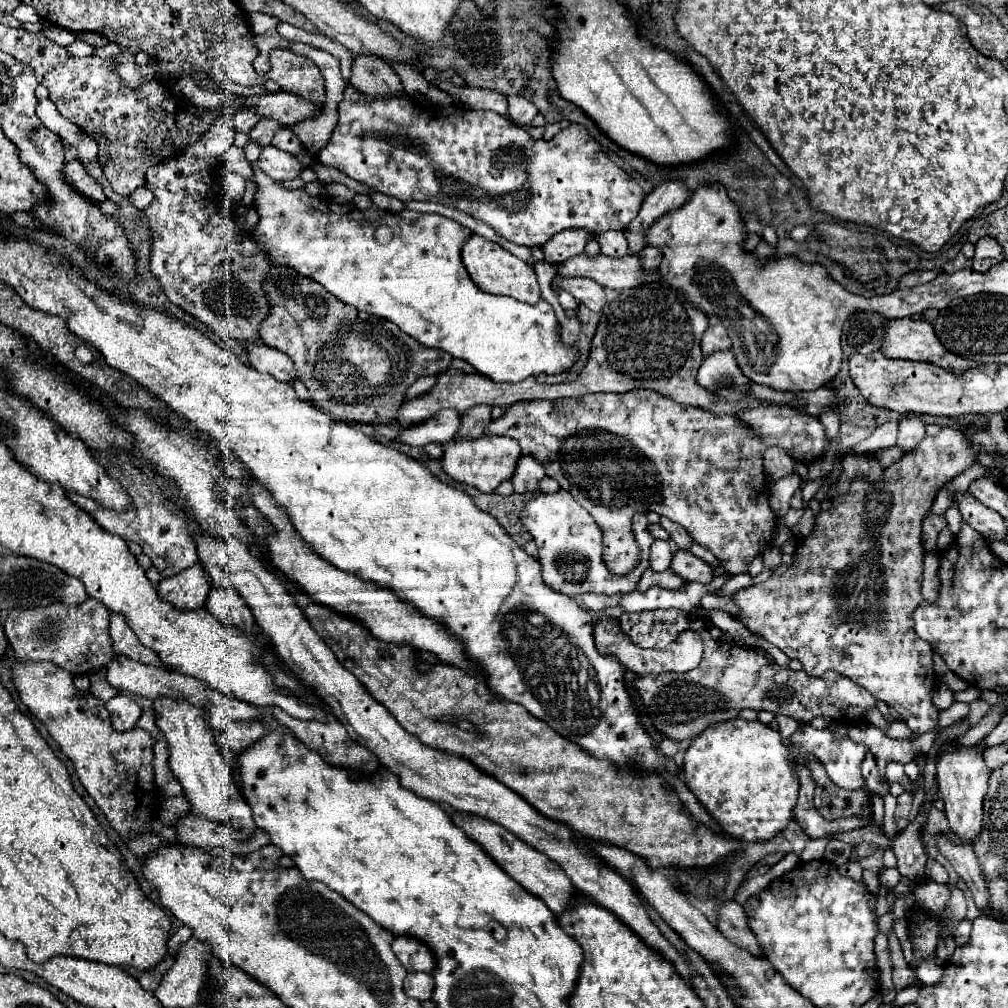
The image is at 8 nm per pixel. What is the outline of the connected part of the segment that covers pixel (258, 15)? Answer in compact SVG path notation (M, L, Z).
M251 12L247 20L249 20L249 26L251 26L251 30L253 30L255 34L265 34L267 30L277 28L277 24L279 24L277 18L267 16L267 14L263 14L263 12Z

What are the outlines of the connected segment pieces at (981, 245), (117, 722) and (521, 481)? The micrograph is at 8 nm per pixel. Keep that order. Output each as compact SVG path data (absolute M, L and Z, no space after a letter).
M981 238L977 244L975 244L975 256L973 256L973 270L977 272L987 272L995 262L1001 262L1005 256L1003 256L1003 250L1001 246L993 240L993 238Z
M117 694L115 698L111 698L105 706L111 714L111 722L113 722L113 728L117 732L131 730L141 716L139 704L135 700L131 700L129 696L123 696L123 694Z
M521 456L519 466L511 478L515 492L525 494L525 496L535 496L539 494L539 482L545 478L545 470L539 462L535 462L535 458L527 458Z

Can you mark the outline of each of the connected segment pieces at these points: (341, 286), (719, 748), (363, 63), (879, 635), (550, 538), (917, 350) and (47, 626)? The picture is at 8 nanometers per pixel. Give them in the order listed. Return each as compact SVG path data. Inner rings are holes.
M261 170L255 172L255 182L259 186L255 194L255 208L259 214L255 240L267 246L273 262L291 266L299 274L313 278L333 296L357 310L391 320L423 346L441 348L455 358L467 360L477 372L495 382L521 382L527 376L539 376L541 372L559 374L571 368L577 350L565 348L557 338L557 318L549 302L541 300L535 306L523 304L509 296L485 294L471 282L461 260L461 248L473 234L469 228L439 214L421 214L413 210L395 214L379 210L377 206L359 210L351 204L337 204L331 198L311 198L303 190L281 188ZM381 224L387 224L393 230L393 238L387 244L377 242L375 238L375 230Z
M735 718L699 734L685 752L683 782L719 826L737 840L769 842L795 818L799 776L781 734L761 724Z
M355 56L349 84L367 96L387 96L403 92L395 70L377 56Z
M957 424L941 426L935 436L925 436L917 450L885 468L879 482L867 484L867 480L855 478L849 494L833 498L829 510L819 512L811 534L799 540L791 566L779 564L767 582L727 596L739 608L733 618L775 644L789 658L797 658L807 674L819 676L825 670L837 670L851 676L853 682L893 708L913 734L939 734L939 708L931 700L935 682L933 650L925 640L917 638L913 624L913 610L921 604L923 582L921 520L929 514L937 490L969 468L977 458L975 454L971 434L965 428Z
M557 490L555 494L539 494L535 496L521 512L521 522L531 532L535 544L539 546L539 562L543 566L543 582L547 582L553 590L579 596L585 592L597 594L627 594L633 592L645 568L649 568L649 546L653 538L647 534L647 518L645 514L633 516L633 534L635 542L641 548L641 562L627 574L611 574L607 564L603 562L603 530L591 518L591 514L567 492Z
M899 318L899 320L887 320L885 322L885 334L883 334L883 342L881 342L881 352L887 358L905 358L905 360L923 360L923 362L935 362L937 366L943 368L951 368L955 370L955 374L963 374L965 370L969 370L971 366L975 366L975 362L959 358L951 352L947 352L941 342L935 336L935 330L929 322L923 320L911 320L911 318Z
M89 598L83 606L67 610L65 606L47 606L39 610L11 610L5 620L5 634L15 650L17 660L49 660L71 674L97 672L111 660L111 640L107 634L109 610Z

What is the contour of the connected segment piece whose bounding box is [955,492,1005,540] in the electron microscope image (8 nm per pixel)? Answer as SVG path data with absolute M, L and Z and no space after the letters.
M955 494L957 500L957 508L963 514L963 520L967 524L971 524L971 528L975 528L979 534L991 538L991 540L1003 540L1005 538L1005 522L1003 518L983 506L977 498L971 498L971 494Z

